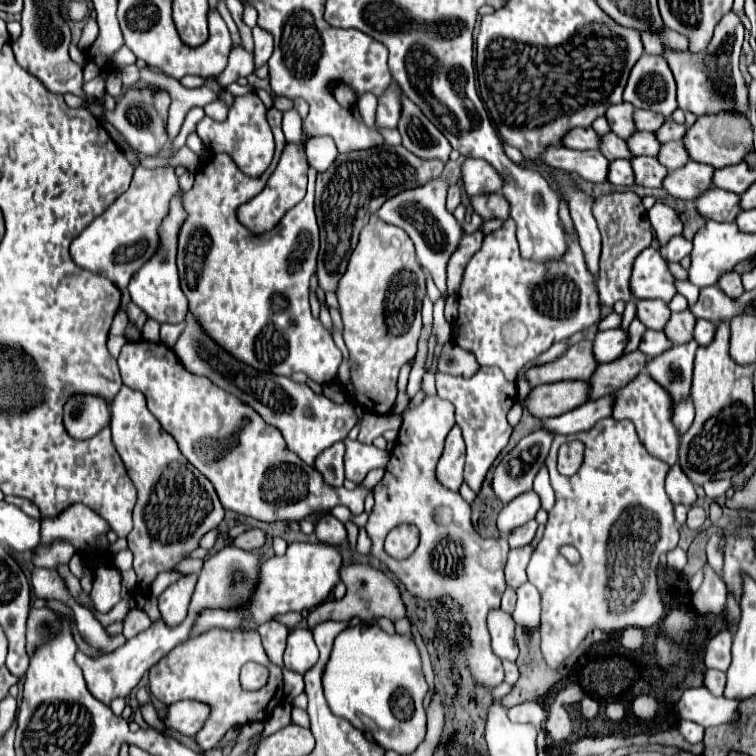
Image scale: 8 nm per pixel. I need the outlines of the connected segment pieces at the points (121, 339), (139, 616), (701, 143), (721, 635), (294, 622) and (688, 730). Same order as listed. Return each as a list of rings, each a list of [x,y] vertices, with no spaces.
[[[109,334],[107,347],[111,356],[117,359],[122,347],[125,345],[126,342],[127,341],[125,340],[125,337],[123,335]]]
[[[129,610],[123,620],[123,636],[129,640],[129,638],[137,636],[139,632],[147,630],[149,626],[151,626],[151,620],[145,610]]]
[[[723,112],[723,114],[709,114],[709,116],[699,116],[693,126],[687,128],[683,136],[683,144],[687,148],[687,154],[691,160],[709,164],[713,168],[725,168],[731,164],[739,164],[745,156],[745,152],[753,146],[755,134],[751,128],[751,122],[739,114]]]
[[[721,630],[707,642],[705,656],[703,656],[705,668],[721,670],[721,672],[725,672],[729,668],[729,664],[731,664],[731,640],[733,640],[733,634],[729,630]]]
[[[291,612],[291,614],[281,614],[281,616],[277,616],[275,618],[279,624],[283,624],[283,626],[287,626],[289,630],[293,630],[295,626],[299,626],[299,622],[301,622],[301,614],[299,612]]]
[[[679,722],[677,730],[679,730],[681,736],[683,736],[687,742],[691,742],[691,744],[703,740],[703,728],[699,728],[699,726],[693,724],[693,722]]]

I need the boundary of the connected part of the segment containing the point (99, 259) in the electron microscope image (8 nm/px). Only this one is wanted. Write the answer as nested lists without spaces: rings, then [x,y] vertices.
[[[173,166],[135,168],[129,190],[71,242],[71,260],[89,272],[103,274],[117,288],[125,288],[135,270],[139,270],[139,266],[155,252],[155,246],[159,244],[159,222],[167,216],[167,206],[175,190],[179,190],[179,182]]]

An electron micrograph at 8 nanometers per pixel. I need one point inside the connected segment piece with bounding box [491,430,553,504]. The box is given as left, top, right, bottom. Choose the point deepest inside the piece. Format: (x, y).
(514, 475)

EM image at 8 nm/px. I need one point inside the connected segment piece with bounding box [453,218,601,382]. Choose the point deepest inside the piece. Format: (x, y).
(511, 310)

